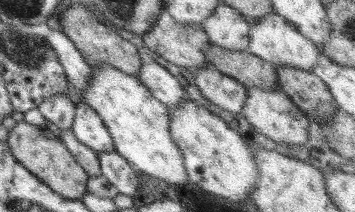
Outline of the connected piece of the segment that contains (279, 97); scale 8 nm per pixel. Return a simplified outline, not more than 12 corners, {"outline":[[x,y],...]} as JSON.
{"outline":[[246,89],[239,118],[278,145],[304,145],[310,120],[282,91]]}

